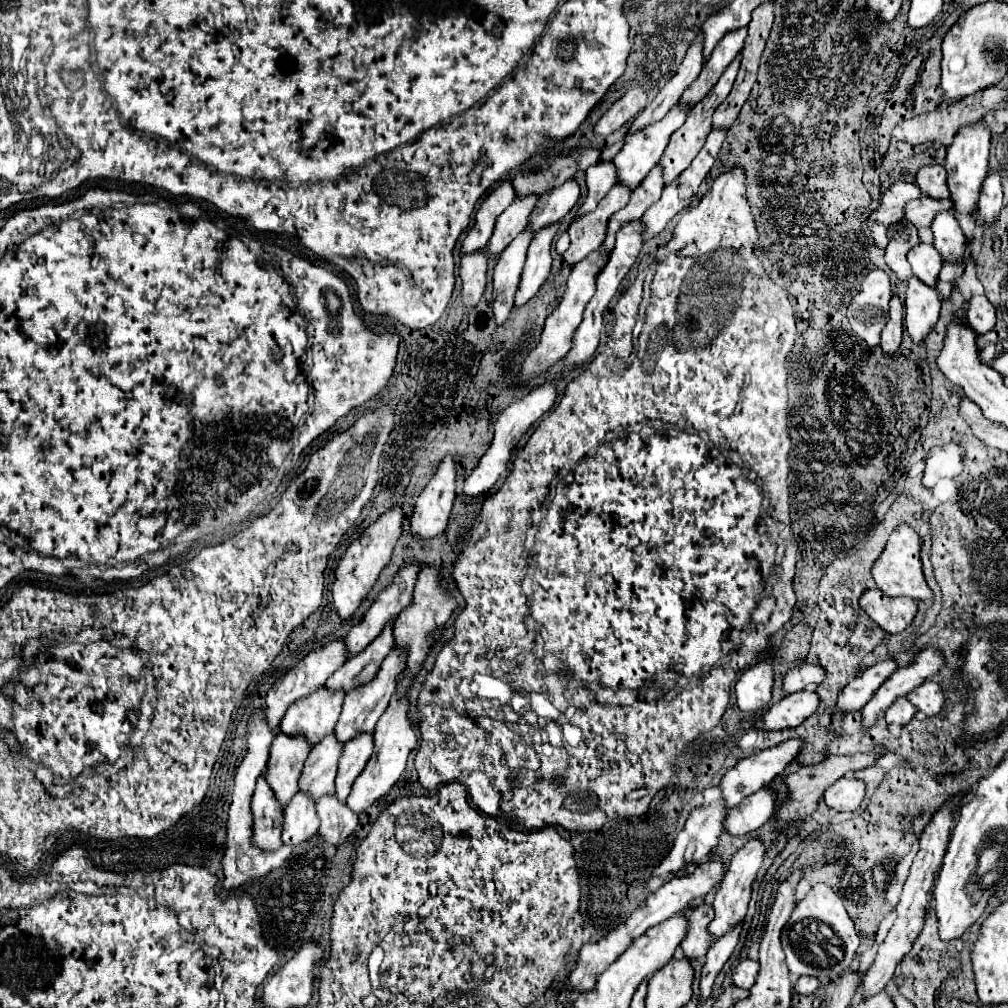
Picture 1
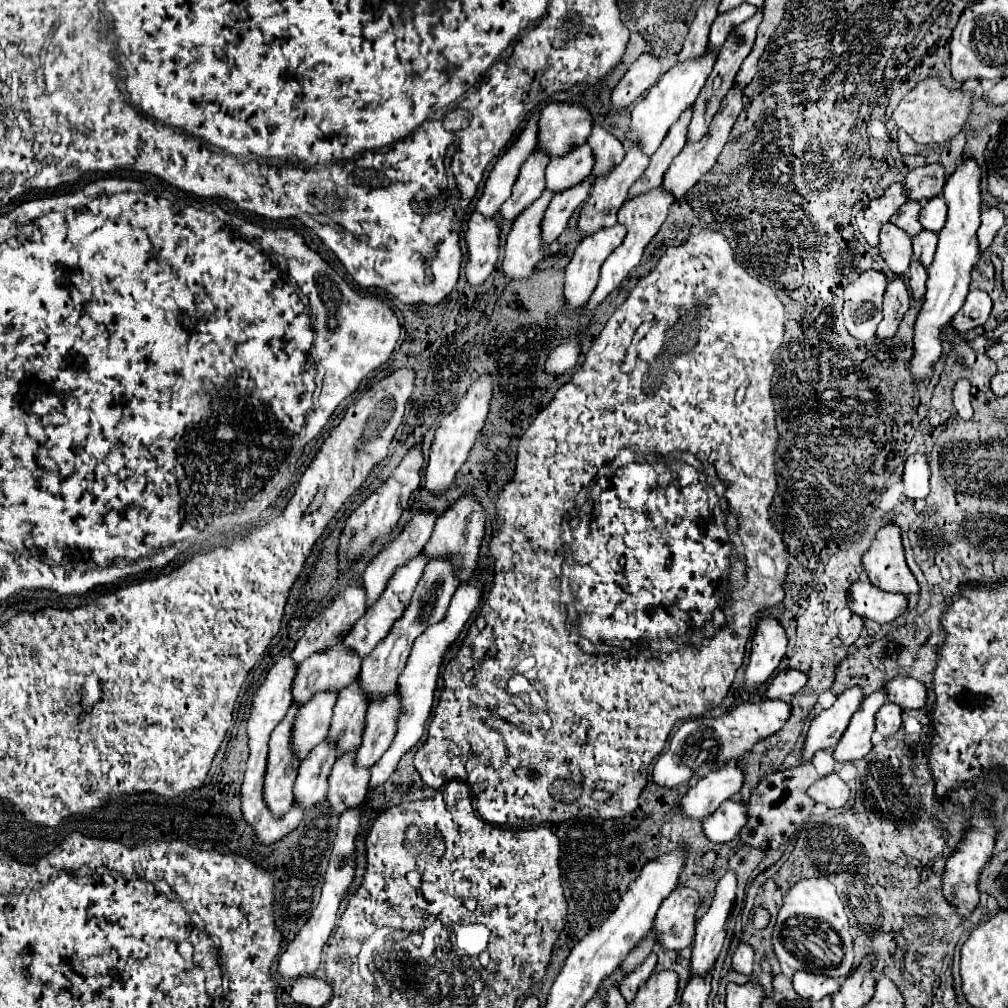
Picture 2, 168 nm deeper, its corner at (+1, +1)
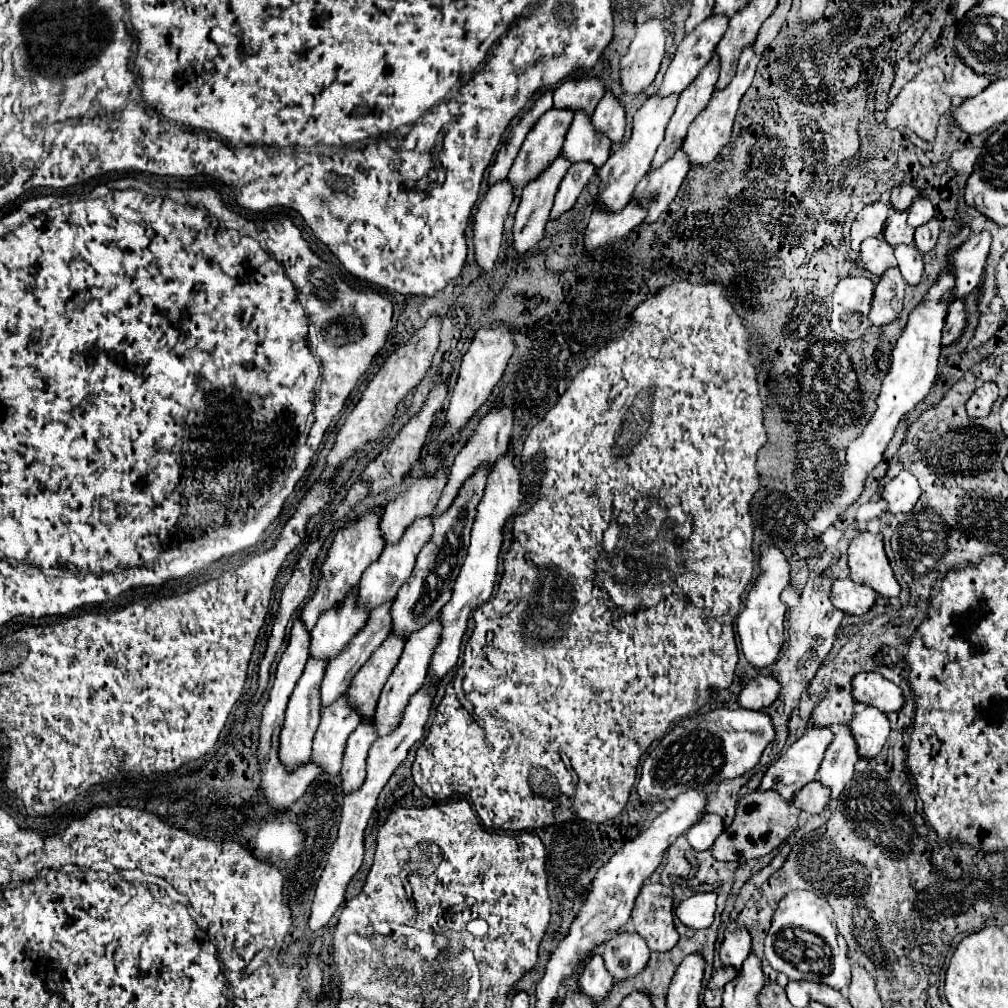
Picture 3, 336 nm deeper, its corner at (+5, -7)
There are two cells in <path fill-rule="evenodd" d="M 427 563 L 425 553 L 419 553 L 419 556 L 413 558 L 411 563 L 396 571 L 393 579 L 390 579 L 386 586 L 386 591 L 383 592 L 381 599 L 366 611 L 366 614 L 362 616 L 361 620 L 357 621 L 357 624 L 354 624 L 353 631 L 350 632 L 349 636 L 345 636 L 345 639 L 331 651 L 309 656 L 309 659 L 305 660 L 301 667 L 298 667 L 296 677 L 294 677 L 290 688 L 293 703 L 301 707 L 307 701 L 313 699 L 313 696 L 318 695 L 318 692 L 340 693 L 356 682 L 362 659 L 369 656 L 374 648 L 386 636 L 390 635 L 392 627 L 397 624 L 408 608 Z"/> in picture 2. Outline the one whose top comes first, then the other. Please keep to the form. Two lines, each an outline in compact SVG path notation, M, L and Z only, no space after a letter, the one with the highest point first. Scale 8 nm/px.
M419 553L419 556L413 558L411 563L406 564L405 567L396 571L393 579L390 579L389 584L386 586L386 591L383 592L381 599L366 611L362 619L358 620L357 624L354 624L353 631L350 632L349 636L345 636L345 639L343 639L343 647L345 647L347 651L351 651L352 654L357 655L359 659L366 658L386 636L390 635L392 627L397 624L398 620L402 618L406 608L408 608L414 590L416 590L418 581L421 580L427 563L425 553Z
M342 642L331 651L309 656L309 659L305 660L301 667L298 667L296 677L294 677L291 684L290 690L293 703L301 707L307 701L313 699L313 696L318 695L318 692L340 693L340 691L345 691L346 687L356 682L361 664L362 659L352 654L351 651L347 651Z

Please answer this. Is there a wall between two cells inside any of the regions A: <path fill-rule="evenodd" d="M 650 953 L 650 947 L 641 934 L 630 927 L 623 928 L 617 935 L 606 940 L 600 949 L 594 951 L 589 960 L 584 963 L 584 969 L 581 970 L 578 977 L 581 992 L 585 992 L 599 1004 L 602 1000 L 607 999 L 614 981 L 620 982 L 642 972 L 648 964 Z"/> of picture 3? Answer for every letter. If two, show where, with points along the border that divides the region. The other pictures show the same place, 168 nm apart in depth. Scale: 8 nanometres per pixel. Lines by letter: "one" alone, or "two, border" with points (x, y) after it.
A: two, border (598, 950), (603, 957), (605, 968), (614, 980)

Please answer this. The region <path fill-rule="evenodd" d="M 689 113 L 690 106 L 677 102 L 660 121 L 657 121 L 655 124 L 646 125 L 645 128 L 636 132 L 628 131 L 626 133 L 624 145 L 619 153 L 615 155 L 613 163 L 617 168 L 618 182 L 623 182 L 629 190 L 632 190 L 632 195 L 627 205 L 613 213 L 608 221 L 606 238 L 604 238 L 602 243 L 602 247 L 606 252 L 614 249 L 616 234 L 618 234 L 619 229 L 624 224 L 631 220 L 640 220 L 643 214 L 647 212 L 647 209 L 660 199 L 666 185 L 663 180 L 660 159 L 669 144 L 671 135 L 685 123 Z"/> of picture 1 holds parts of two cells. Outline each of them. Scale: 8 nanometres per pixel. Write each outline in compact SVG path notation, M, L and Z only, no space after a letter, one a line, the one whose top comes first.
M677 102L671 110L665 114L660 121L655 124L646 125L645 128L636 132L628 131L624 137L624 145L619 153L615 155L613 163L617 168L618 182L623 182L629 190L635 190L639 183L647 177L649 171L660 164L660 159L663 152L669 144L671 135L685 123L687 116L690 113L690 106Z
M655 165L649 174L635 190L632 190L632 195L629 202L622 209L618 209L611 215L608 221L606 238L602 243L602 247L606 252L614 249L616 234L624 224L631 220L640 220L647 209L654 205L660 199L664 186L662 166Z

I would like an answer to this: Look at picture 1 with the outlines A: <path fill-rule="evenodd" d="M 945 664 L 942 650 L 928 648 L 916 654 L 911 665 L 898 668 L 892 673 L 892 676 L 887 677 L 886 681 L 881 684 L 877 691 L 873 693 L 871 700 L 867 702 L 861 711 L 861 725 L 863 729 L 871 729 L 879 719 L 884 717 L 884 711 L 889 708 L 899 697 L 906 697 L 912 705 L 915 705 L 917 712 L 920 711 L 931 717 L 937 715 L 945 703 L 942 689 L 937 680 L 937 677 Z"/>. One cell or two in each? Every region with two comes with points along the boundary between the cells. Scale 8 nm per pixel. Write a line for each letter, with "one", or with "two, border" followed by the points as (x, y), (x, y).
A: two, border (932, 679), (928, 679), (923, 684), (903, 695)

